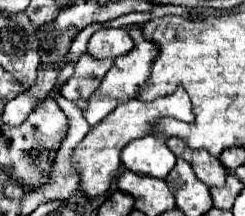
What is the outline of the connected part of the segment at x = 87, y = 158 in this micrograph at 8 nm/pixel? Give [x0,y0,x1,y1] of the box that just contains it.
[72,88,194,198]

